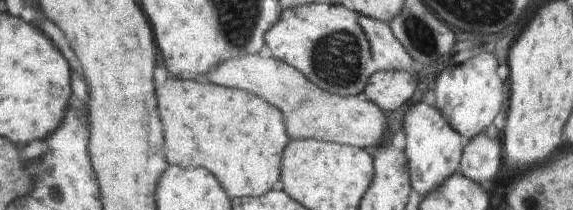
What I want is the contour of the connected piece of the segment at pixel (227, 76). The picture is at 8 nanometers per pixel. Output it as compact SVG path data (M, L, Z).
M267 52L259 55L244 53L243 56L228 58L219 64L219 70L215 68L213 72L207 72L206 76L215 84L257 92L259 96L265 96L270 105L277 104L277 108L285 112L287 134L291 140L317 139L359 148L383 144L381 136L385 130L385 118L373 101L361 100L359 96L345 98L325 92L325 89L320 89L308 78L303 78L300 69L293 68Z

